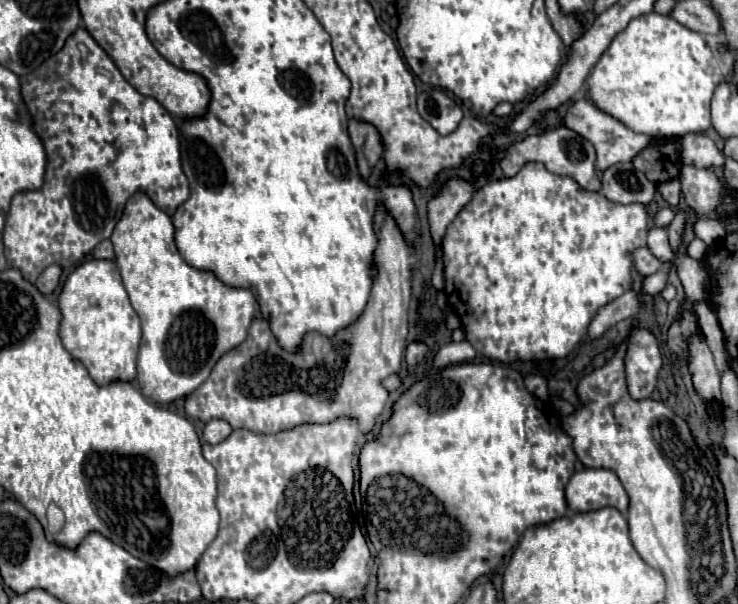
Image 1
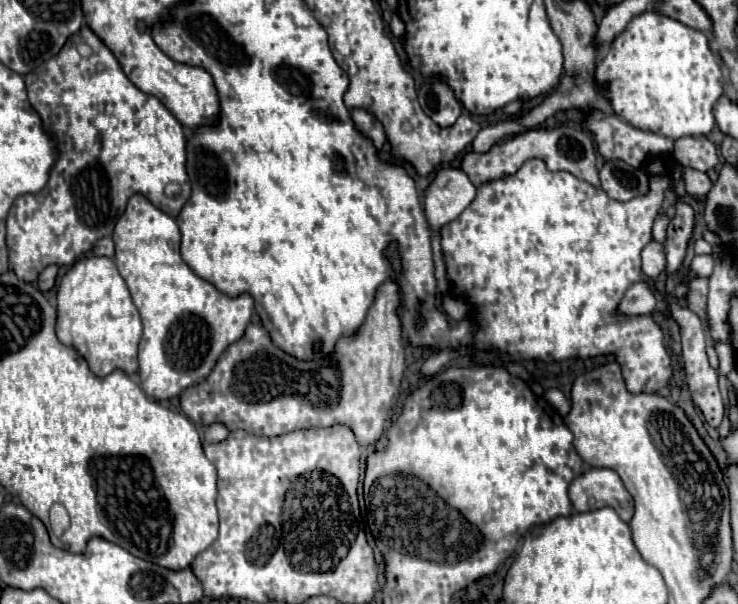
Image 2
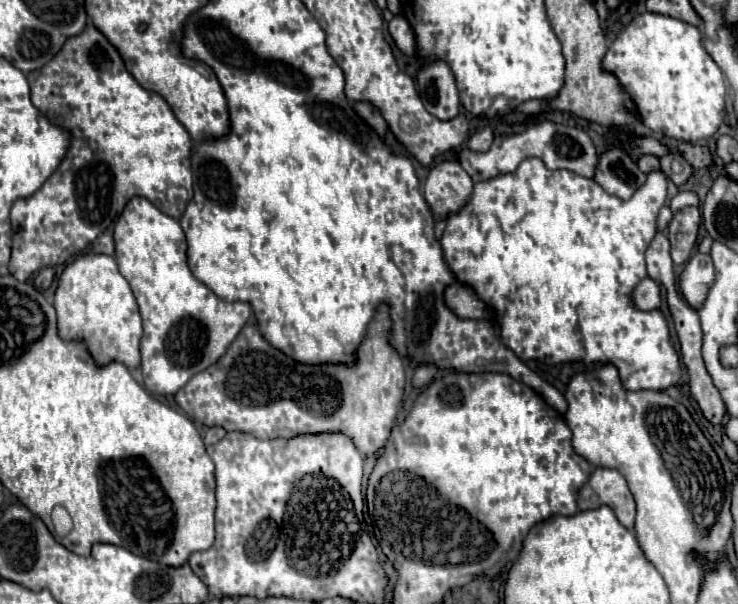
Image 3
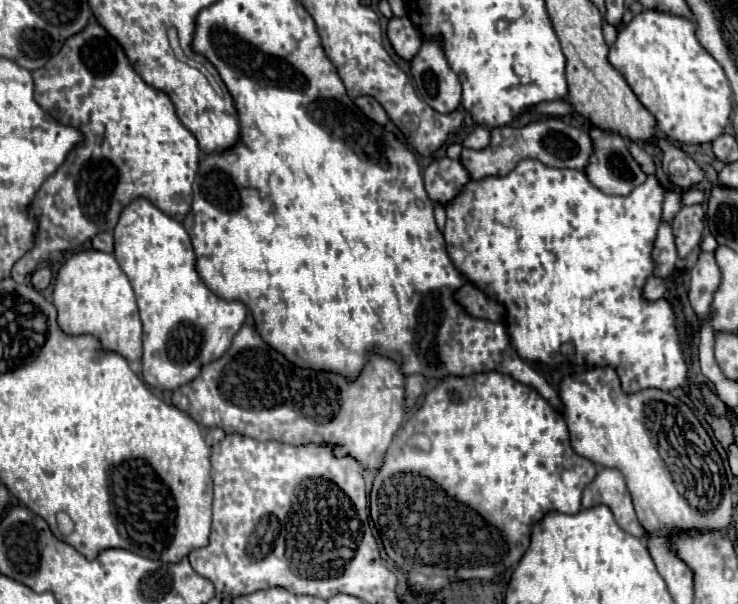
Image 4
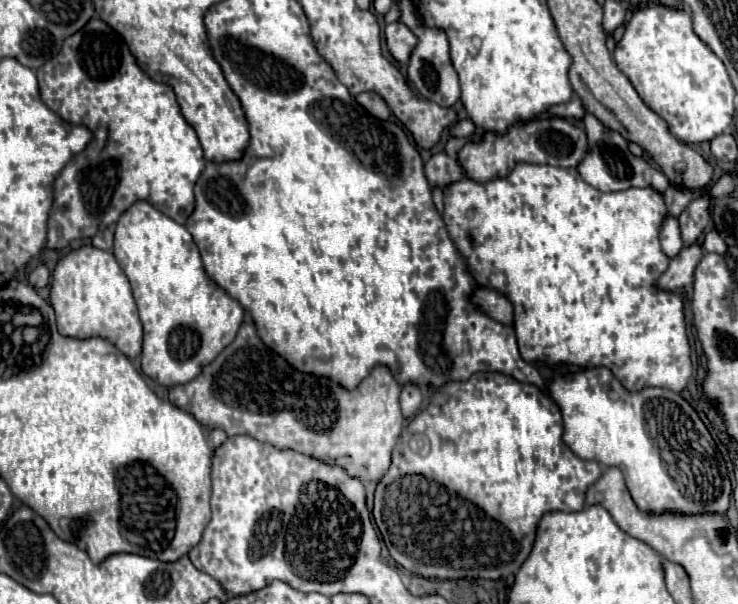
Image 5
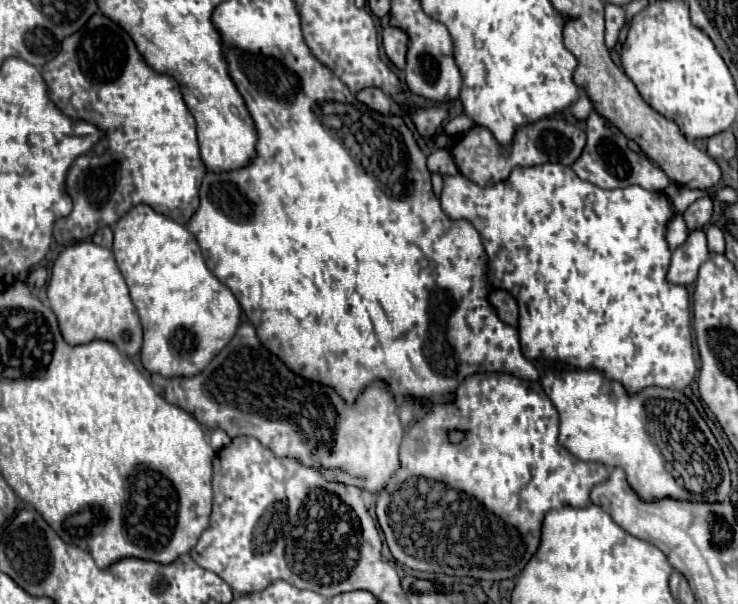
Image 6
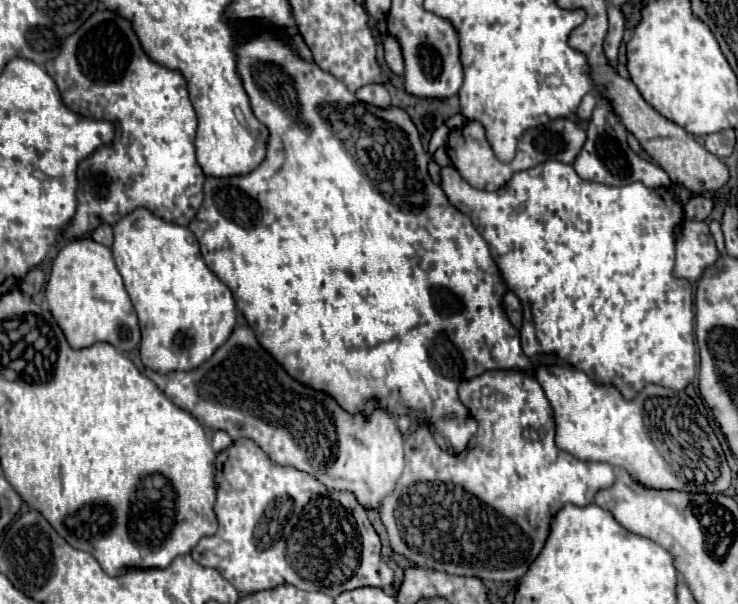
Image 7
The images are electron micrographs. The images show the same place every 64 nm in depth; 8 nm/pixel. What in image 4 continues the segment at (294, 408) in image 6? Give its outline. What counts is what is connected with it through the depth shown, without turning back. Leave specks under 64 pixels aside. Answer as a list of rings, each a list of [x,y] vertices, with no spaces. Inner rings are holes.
[[[244,324],[222,358],[206,364],[198,378],[174,390],[172,404],[188,412],[198,424],[218,426],[226,434],[246,434],[260,442],[332,442],[338,446],[338,456],[348,452],[362,468],[370,470],[382,464],[384,452],[402,424],[404,378],[394,360],[376,352],[368,354],[354,382],[334,372],[302,370],[270,348],[252,326]]]

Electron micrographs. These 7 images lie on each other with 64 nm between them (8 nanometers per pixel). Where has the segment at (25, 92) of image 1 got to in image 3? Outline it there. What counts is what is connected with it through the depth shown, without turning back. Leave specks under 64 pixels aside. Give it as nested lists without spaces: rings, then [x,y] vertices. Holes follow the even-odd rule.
[[[92,22],[86,24],[84,32],[80,32],[78,36],[72,36],[64,42],[64,48],[44,66],[44,68],[38,68],[38,70],[32,70],[26,74],[28,76],[28,84],[30,84],[30,96],[32,96],[32,104],[56,126],[64,128],[66,132],[70,132],[70,146],[66,150],[66,156],[64,160],[60,162],[60,166],[56,168],[56,172],[44,182],[44,186],[28,196],[28,198],[20,198],[14,202],[12,210],[10,210],[10,222],[12,222],[12,230],[14,230],[14,236],[12,236],[12,258],[10,258],[10,274],[20,280],[20,282],[28,282],[38,270],[42,268],[48,268],[48,266],[60,266],[60,264],[66,264],[70,258],[82,254],[102,232],[106,232],[112,224],[116,224],[120,212],[124,210],[126,202],[128,202],[128,182],[130,182],[130,198],[132,196],[144,196],[148,200],[152,200],[152,204],[156,204],[156,208],[160,208],[164,214],[172,216],[172,218],[180,218],[184,208],[186,208],[186,200],[176,200],[176,202],[170,202],[166,198],[166,188],[170,184],[174,186],[182,186],[186,192],[188,192],[188,200],[190,200],[190,192],[192,192],[192,170],[190,170],[190,150],[192,150],[192,142],[190,142],[190,134],[186,132],[186,128],[176,120],[176,116],[170,112],[170,106],[166,104],[166,100],[162,96],[158,96],[156,92],[148,92],[144,90],[130,74],[128,70],[124,68],[124,62],[122,58],[118,56],[116,48],[94,28]]]

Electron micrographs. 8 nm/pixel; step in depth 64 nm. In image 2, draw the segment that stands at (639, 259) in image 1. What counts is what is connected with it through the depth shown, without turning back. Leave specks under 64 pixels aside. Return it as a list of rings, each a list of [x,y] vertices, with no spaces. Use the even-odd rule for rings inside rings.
[[[650,242],[644,250],[642,250],[642,272],[648,278],[656,278],[666,266],[666,254],[664,254],[664,246]]]

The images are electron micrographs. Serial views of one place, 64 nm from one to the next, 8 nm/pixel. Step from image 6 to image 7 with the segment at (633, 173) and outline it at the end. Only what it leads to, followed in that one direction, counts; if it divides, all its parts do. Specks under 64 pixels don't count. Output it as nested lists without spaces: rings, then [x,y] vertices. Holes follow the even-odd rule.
[[[598,98],[598,104],[592,112],[590,124],[588,124],[588,138],[582,148],[582,152],[574,160],[574,170],[582,180],[588,182],[598,182],[598,184],[608,184],[608,186],[624,186],[632,182],[642,182],[648,188],[660,188],[660,186],[670,186],[668,174],[654,162],[640,158],[636,152],[628,148],[626,142],[626,128],[618,122],[616,114],[610,110],[610,104],[604,98]]]

